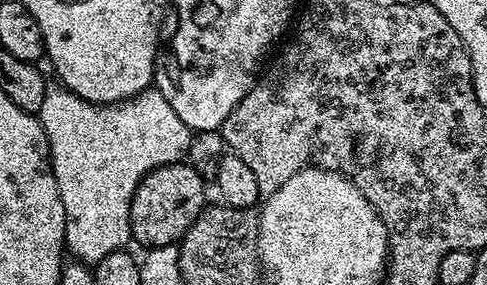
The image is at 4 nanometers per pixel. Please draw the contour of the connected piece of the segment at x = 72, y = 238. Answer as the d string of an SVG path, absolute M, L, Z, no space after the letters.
M54 83L47 88L36 116L48 139L50 166L64 203L66 249L71 258L96 266L104 255L131 244L130 204L136 187L156 167L189 154L192 130L157 87L116 105L93 105Z

